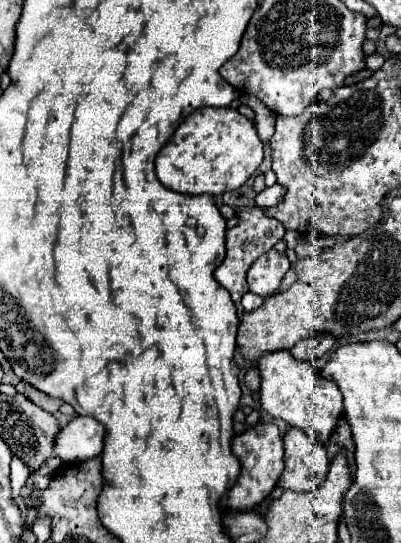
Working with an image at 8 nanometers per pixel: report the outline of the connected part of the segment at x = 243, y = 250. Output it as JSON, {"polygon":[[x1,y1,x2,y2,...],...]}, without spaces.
{"polygon":[[254,207,254,209,236,209,236,217,240,219,238,221,238,227,234,227,234,229,228,229,228,235,226,235,226,259,222,261,222,265,214,271,214,279,232,295,232,301,234,303,238,303,240,299,242,299,242,295,248,291,248,283,246,283,246,271,250,269,250,265,260,257,260,255,264,255,264,253,268,253,280,239,284,239,284,227,282,227,282,223,278,223,276,219,268,219,266,215,264,215,264,211,262,209,258,209,258,207]]}

